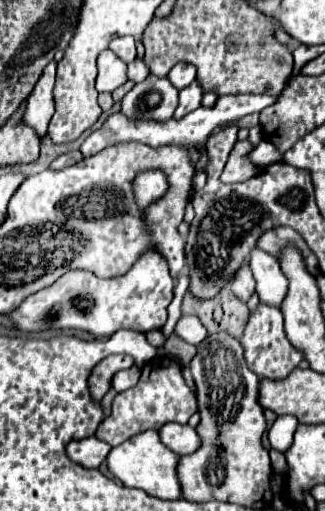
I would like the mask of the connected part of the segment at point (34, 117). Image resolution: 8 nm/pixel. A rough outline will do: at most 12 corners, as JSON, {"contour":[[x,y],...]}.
{"contour":[[57,62],[45,66],[27,98],[23,122],[39,136],[55,112]]}

